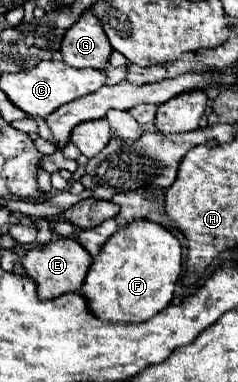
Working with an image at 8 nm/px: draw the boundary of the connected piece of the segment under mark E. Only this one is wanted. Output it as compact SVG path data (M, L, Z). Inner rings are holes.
M62 237L54 243L46 243L46 245L36 245L22 259L22 267L24 267L26 275L38 283L40 299L56 299L62 293L80 291L84 285L84 277L90 269L90 263L92 263L90 253L72 237Z

